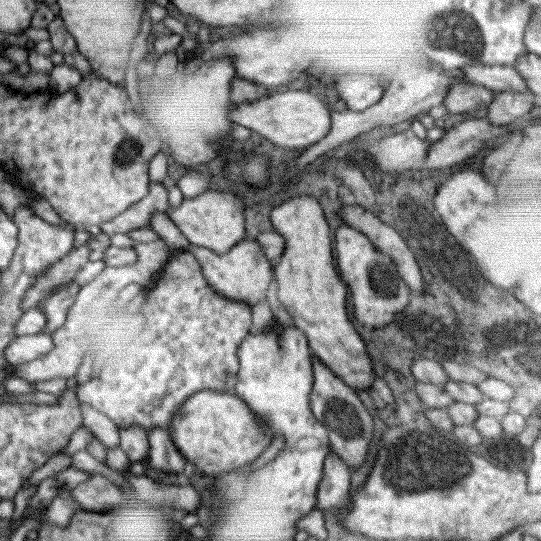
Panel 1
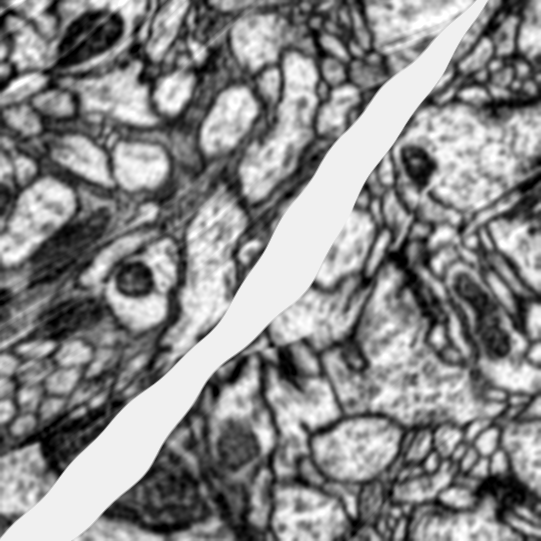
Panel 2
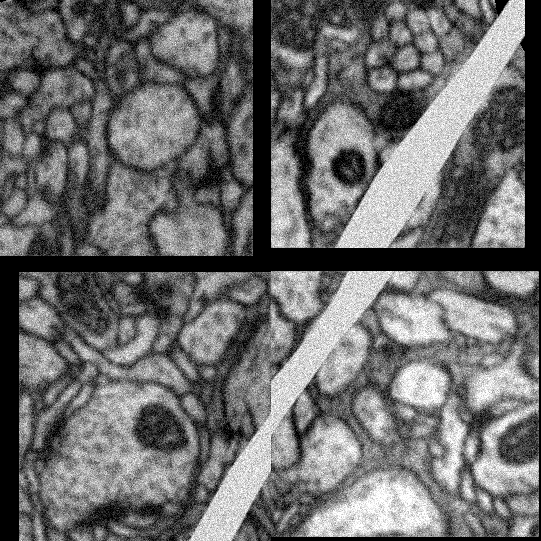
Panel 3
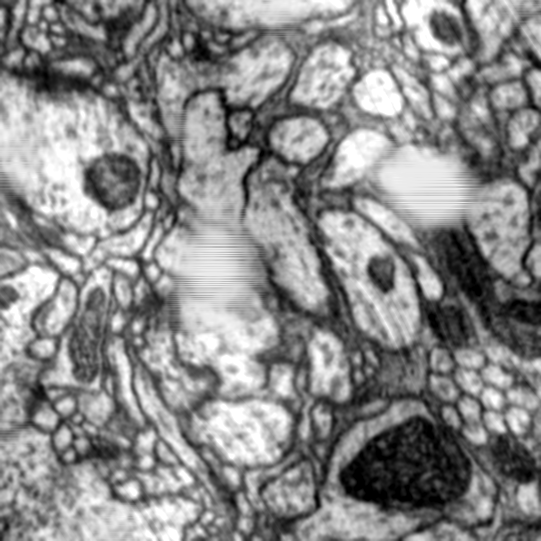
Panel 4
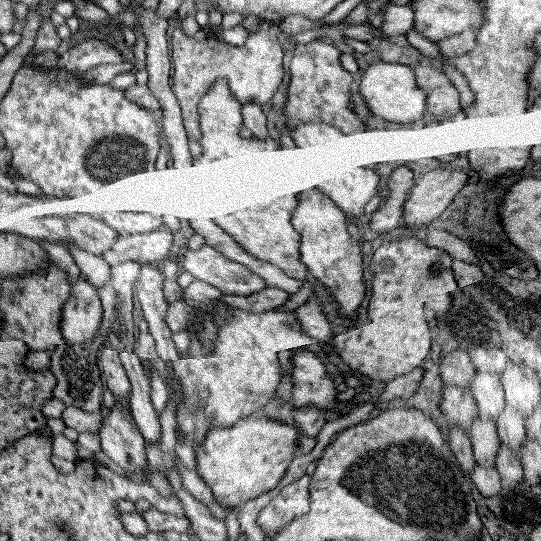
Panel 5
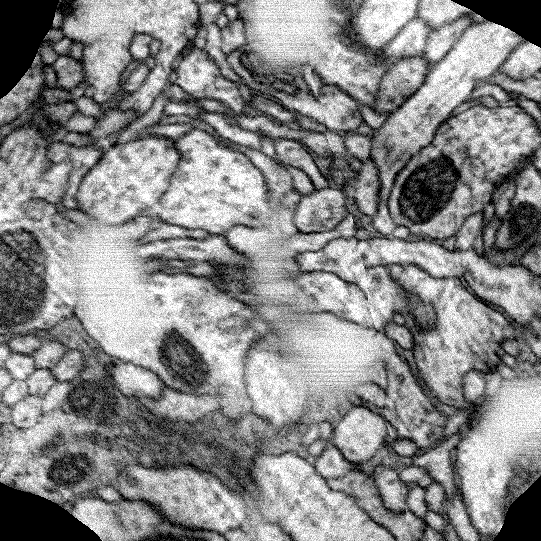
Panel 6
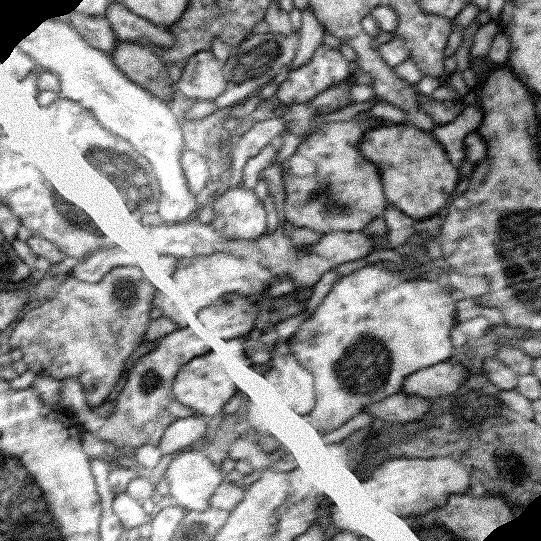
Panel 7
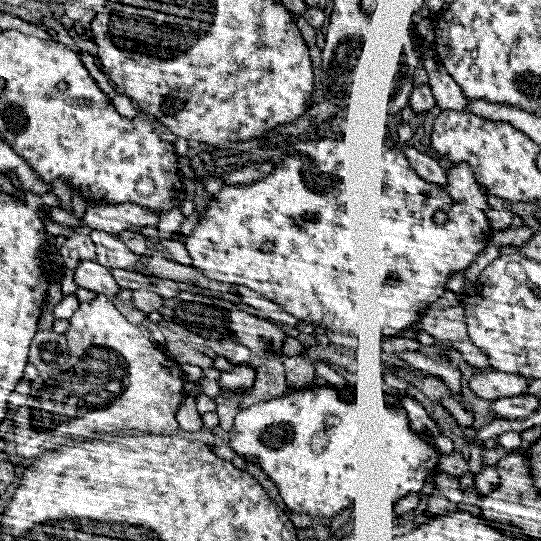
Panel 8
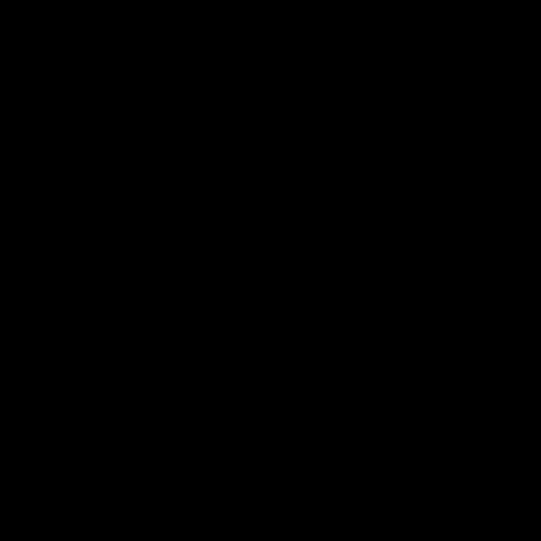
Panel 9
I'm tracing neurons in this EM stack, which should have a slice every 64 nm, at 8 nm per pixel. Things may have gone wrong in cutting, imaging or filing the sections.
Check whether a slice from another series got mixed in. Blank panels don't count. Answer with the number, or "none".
8

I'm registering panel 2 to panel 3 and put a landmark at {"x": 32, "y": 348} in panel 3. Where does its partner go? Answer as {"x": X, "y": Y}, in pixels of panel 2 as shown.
{"x": 534, "y": 280}

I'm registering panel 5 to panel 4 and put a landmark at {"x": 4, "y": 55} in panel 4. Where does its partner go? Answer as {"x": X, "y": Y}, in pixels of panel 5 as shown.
{"x": 18, "y": 49}

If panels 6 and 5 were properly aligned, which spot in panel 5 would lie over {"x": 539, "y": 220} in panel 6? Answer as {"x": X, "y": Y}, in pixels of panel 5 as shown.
{"x": 95, "y": 31}

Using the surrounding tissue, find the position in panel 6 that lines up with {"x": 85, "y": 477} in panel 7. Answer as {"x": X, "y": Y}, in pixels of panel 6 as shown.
{"x": 469, "y": 458}

